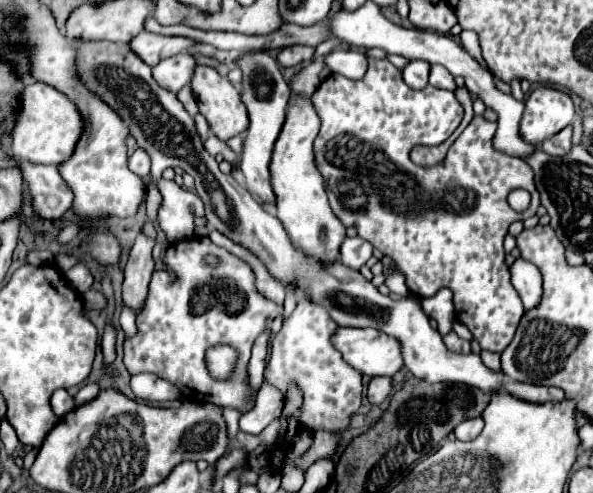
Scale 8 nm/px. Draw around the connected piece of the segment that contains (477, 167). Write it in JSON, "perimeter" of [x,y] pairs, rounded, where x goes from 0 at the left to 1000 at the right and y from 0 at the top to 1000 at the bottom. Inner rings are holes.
{"perimeter":[[[622,116],[622,140],[605,164],[558,148],[531,181],[524,201],[541,237],[541,266],[531,282],[531,323],[548,359],[562,432],[582,460],[599,456],[605,477],[612,477],[632,505],[666,525],[686,562],[690,590],[700,598],[727,602],[744,582],[761,586],[771,647],[794,671],[811,708],[845,716],[862,696],[875,647],[885,635],[879,602],[858,570],[862,558],[852,538],[848,485],[865,448],[885,448],[906,432],[909,387],[902,383],[895,339],[831,298],[838,249],[828,249],[811,233],[798,237],[744,331],[730,339],[700,335],[690,323],[690,306],[700,294],[747,290],[774,258],[781,217],[761,185],[744,185],[727,172],[713,185],[690,181],[676,156],[676,140],[656,120]],[[872,379],[895,383],[895,416],[882,432],[872,432],[855,412],[855,396]]]}

